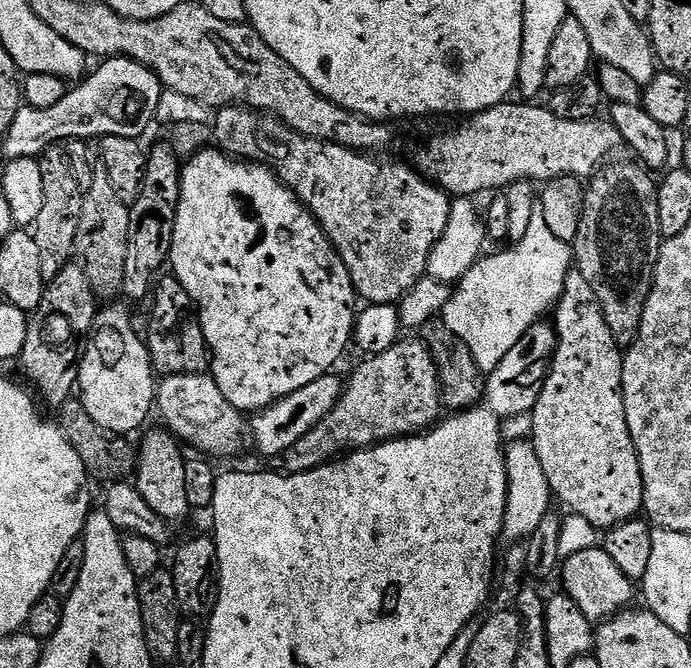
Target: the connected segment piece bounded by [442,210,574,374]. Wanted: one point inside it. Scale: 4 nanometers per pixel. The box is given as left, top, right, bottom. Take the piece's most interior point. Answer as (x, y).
(503, 296)

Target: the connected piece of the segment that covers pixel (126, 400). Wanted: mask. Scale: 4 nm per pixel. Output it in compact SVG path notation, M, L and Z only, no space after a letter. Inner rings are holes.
M120 304L101 307L84 344L84 355L80 357L78 399L86 414L90 414L90 418L107 432L139 433L145 427L143 424L147 422L148 415L151 412L153 415L157 387L148 345L145 337L136 333L131 314Z

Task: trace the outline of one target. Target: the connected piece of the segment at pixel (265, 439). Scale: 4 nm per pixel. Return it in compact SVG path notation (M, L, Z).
M329 374L314 378L314 382L302 386L302 390L294 390L294 394L286 394L280 400L275 400L251 417L250 440L256 443L256 448L262 455L278 458L283 452L290 450L290 446L294 446L294 442L298 442L302 434L310 434L310 430L314 430L314 426L318 426L318 422L322 422L322 418L326 418L330 410L334 410L344 393L344 386L343 379L339 380L336 374Z

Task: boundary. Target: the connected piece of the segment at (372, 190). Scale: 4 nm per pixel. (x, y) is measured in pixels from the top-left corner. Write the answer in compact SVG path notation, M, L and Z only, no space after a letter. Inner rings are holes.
M243 106L217 111L216 123L212 125L212 138L215 147L225 156L270 168L276 173L277 180L299 198L328 236L361 301L368 304L396 304L426 276L430 250L434 250L438 238L444 233L452 200L448 193L425 180L419 172L402 164L383 164L380 158L372 154L306 138L293 132L272 113Z

